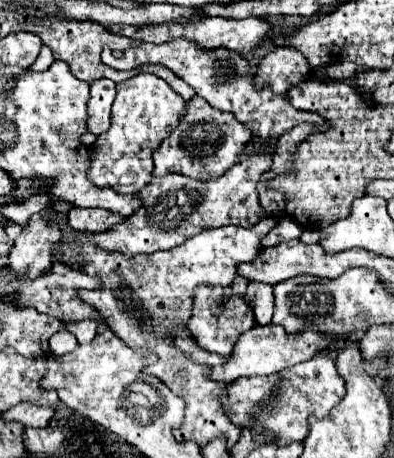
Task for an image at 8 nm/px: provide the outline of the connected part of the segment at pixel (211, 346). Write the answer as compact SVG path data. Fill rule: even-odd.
M235 275L233 283L225 289L211 287L211 285L201 285L195 289L195 307L193 307L193 315L187 323L187 329L191 331L191 335L203 349L215 351L219 355L229 355L233 351L233 345L239 339L239 335L243 331L249 331L251 327L255 327L255 315L245 301L245 291L247 291L249 283L251 283L249 279Z

